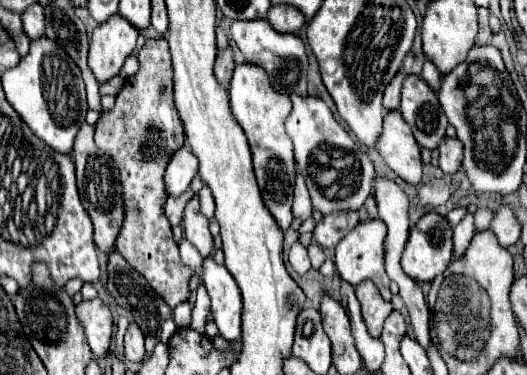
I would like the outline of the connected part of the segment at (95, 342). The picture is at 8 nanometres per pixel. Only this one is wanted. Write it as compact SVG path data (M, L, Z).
M97 297L91 301L81 301L75 307L77 319L85 327L85 335L95 359L103 359L109 353L111 339L113 339L113 313L111 309Z

